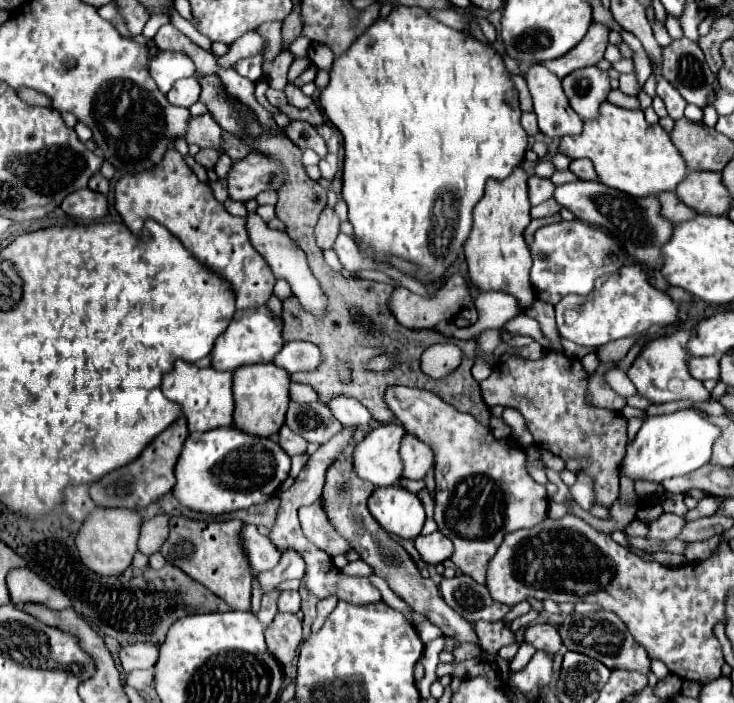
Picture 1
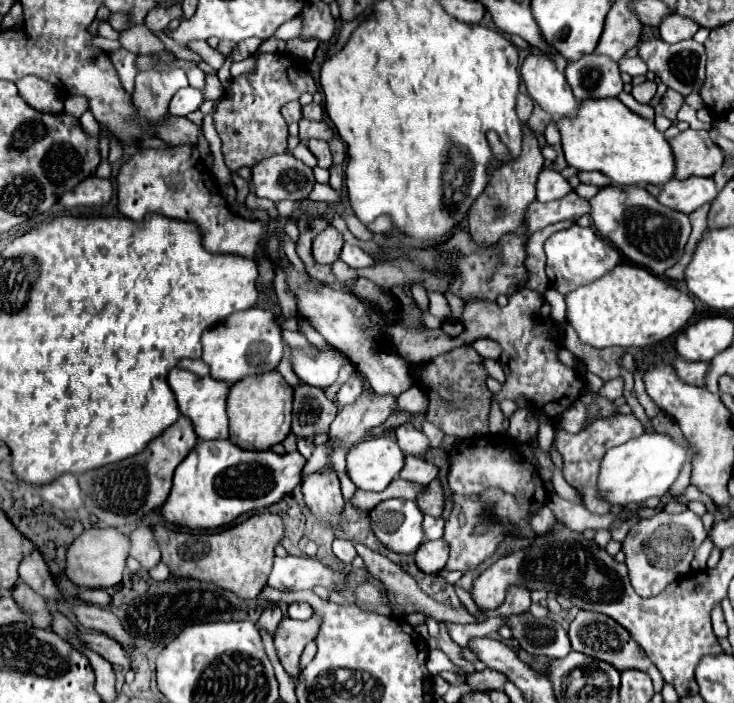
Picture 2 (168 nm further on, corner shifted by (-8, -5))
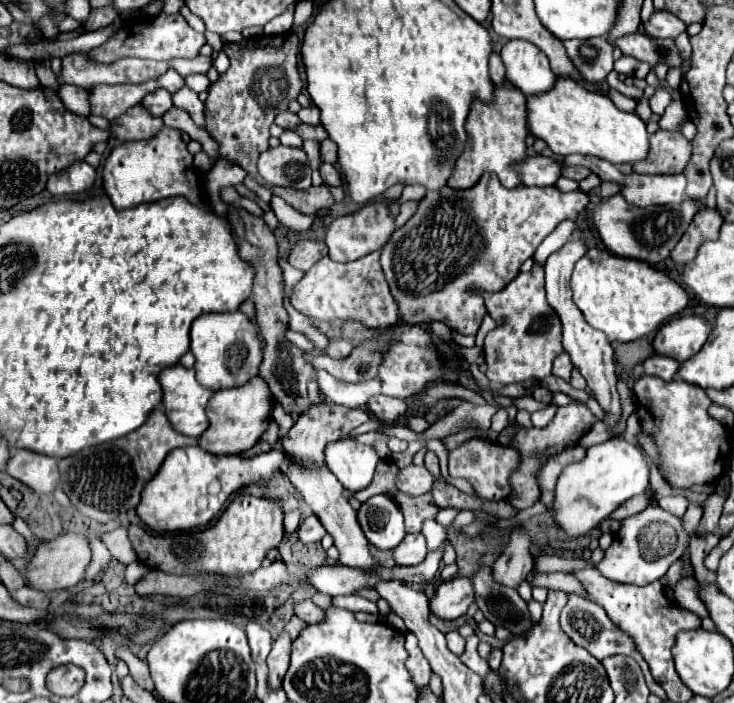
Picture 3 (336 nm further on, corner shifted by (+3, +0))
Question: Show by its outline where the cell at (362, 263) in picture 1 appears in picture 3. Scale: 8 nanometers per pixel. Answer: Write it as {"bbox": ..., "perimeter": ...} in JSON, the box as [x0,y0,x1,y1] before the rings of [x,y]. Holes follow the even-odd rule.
{"bbox":[325,204,395,262],"perimeter":[[[369,204],[365,208],[361,208],[359,212],[351,214],[351,216],[341,216],[335,218],[327,230],[325,236],[325,244],[329,248],[329,256],[335,262],[353,262],[357,258],[363,258],[367,254],[371,254],[373,250],[383,248],[383,244],[387,242],[389,234],[393,232],[395,220],[389,216],[389,208],[387,204]]]}

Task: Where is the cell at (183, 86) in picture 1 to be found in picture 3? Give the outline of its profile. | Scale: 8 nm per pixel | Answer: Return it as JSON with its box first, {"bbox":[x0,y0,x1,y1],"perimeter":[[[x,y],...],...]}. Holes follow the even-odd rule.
{"bbox":[143,88,173,116],"perimeter":[[[159,88],[159,90],[155,90],[153,94],[145,96],[143,106],[145,106],[151,114],[155,114],[155,116],[163,116],[165,112],[169,112],[169,110],[173,108],[173,94],[171,94],[169,90],[165,90],[165,88]]]}

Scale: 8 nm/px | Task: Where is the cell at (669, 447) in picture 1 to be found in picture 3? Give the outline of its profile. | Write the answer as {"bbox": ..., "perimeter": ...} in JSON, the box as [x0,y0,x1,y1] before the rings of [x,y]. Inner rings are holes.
{"bbox":[555,438,651,538],"perimeter":[[[611,438],[603,444],[591,446],[581,462],[575,462],[563,470],[555,488],[555,522],[577,538],[597,528],[617,506],[625,500],[645,494],[649,488],[651,470],[645,462],[645,454],[639,446],[633,446],[625,438]]]}

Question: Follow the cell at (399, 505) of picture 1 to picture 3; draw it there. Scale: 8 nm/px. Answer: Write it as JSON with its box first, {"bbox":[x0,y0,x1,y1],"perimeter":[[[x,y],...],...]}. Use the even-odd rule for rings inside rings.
{"bbox":[357,494,407,550],"perimeter":[[[385,494],[371,496],[363,502],[357,510],[357,520],[369,544],[379,550],[393,550],[407,534],[397,502]]]}

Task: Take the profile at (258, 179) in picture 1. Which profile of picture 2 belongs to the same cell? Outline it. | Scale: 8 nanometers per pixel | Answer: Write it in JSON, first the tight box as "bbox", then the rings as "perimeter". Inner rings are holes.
{"bbox":[252,153,316,203],"perimeter":[[[280,153],[252,167],[252,183],[258,197],[278,203],[284,199],[306,199],[316,185],[316,179],[312,169],[292,153]]]}

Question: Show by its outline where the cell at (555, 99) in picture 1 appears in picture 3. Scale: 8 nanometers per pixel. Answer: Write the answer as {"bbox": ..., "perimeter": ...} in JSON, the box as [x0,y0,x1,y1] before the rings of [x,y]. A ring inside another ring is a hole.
{"bbox":[501,40,557,98],"perimeter":[[[509,40],[501,50],[501,60],[507,68],[507,78],[527,98],[549,92],[557,82],[549,58],[527,40]]]}

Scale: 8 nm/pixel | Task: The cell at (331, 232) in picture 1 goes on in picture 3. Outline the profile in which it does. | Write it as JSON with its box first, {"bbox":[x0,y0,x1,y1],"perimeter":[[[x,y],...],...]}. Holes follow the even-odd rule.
{"bbox":[289,240,327,270],"perimeter":[[[299,240],[289,254],[289,262],[299,270],[309,270],[323,256],[327,256],[327,244],[323,240]]]}

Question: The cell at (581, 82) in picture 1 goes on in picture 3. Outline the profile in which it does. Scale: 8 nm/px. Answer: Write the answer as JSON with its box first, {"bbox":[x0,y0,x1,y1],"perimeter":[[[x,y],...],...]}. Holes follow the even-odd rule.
{"bbox":[565,38,613,82],"perimeter":[[[605,38],[565,40],[567,56],[587,82],[603,82],[613,70],[613,46]]]}

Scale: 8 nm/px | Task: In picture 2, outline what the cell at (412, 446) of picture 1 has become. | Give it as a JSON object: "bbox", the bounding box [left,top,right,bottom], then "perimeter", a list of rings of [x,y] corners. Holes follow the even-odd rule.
{"bbox":[394,423,430,457],"perimeter":[[[404,423],[404,425],[398,425],[394,429],[396,433],[396,439],[398,439],[398,445],[404,453],[408,455],[416,455],[420,457],[422,453],[428,451],[430,443],[428,443],[428,437],[424,437],[422,431],[418,431],[412,423]]]}

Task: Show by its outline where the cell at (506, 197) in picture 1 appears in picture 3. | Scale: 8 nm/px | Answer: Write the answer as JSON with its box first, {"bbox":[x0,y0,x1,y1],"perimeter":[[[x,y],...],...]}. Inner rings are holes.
{"bbox":[449,84,527,190],"perimeter":[[[513,84],[507,86],[495,86],[495,100],[493,104],[473,104],[471,108],[471,116],[465,122],[465,130],[469,136],[469,144],[465,148],[465,156],[461,156],[461,160],[457,162],[457,168],[453,172],[453,176],[449,178],[449,188],[453,190],[469,190],[477,184],[477,180],[485,174],[497,174],[501,184],[505,188],[517,188],[521,184],[521,174],[517,172],[517,164],[523,164],[527,158],[527,146],[525,146],[525,138],[527,138],[527,98],[517,92],[517,88],[513,88]]]}

